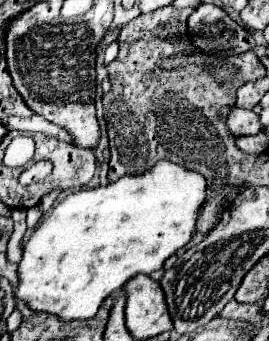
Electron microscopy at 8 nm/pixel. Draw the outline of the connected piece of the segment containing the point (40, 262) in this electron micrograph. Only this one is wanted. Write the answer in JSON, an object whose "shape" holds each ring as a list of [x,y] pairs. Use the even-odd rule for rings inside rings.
{"shape":[[[158,162],[148,174],[124,176],[114,184],[78,190],[66,196],[22,246],[16,300],[24,302],[32,312],[48,312],[60,320],[94,318],[104,298],[118,292],[136,274],[160,270],[166,258],[188,244],[194,234],[196,214],[204,204],[204,194],[206,182],[202,174],[184,170],[172,162]]]}

